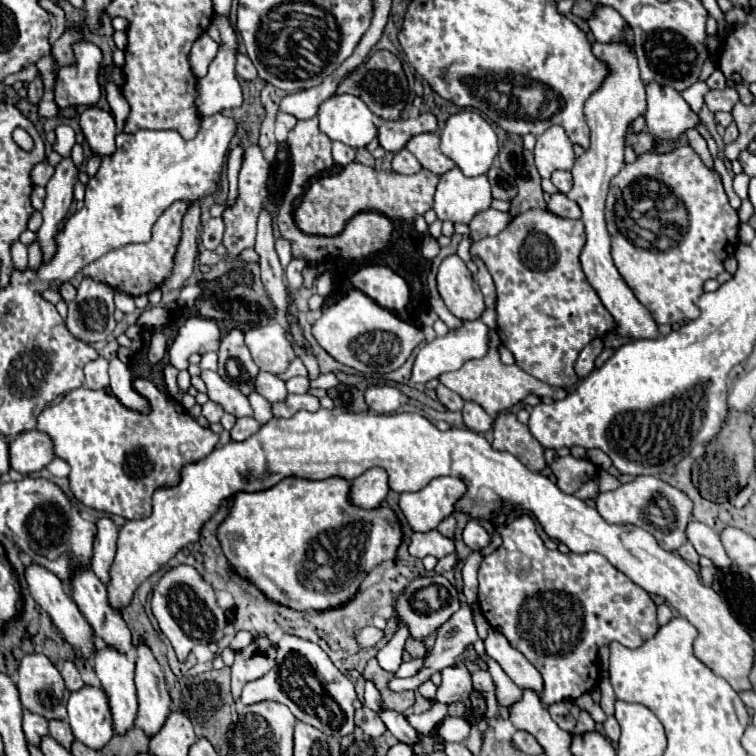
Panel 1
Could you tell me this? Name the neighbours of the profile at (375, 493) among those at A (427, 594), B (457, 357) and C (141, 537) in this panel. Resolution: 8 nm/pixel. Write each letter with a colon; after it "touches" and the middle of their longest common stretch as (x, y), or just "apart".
A: apart
B: apart
C: touches (370, 468)

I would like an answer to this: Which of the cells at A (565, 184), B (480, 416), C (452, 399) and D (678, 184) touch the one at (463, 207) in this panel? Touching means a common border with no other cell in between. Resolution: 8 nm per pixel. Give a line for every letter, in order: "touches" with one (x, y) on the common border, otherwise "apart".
A: apart
B: apart
C: apart
D: apart

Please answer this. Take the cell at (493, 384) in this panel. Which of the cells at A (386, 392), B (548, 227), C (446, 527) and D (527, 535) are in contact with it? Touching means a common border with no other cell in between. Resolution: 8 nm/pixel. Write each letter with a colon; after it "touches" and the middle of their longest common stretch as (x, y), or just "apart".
A: apart
B: touches (539, 379)
C: apart
D: apart

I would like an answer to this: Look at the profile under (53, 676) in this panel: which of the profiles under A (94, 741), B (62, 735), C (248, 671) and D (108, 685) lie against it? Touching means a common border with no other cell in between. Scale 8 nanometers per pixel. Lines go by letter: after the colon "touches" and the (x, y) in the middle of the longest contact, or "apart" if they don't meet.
A: touches (66, 705)
B: touches (58, 718)
C: apart
D: apart

